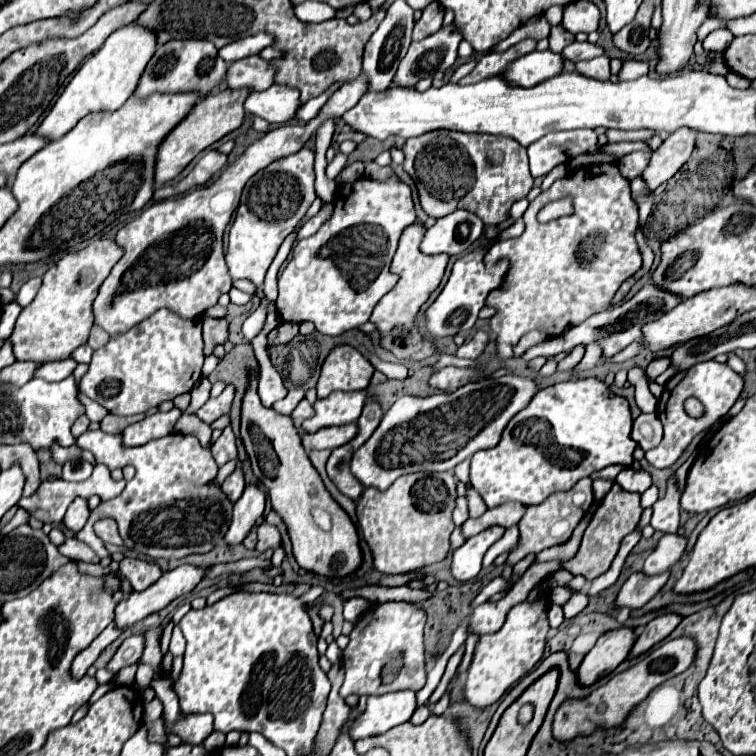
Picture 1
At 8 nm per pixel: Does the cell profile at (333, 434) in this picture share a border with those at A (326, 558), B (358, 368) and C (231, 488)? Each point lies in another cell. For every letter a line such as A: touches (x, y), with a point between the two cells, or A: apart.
A: touches (302, 440)
B: apart
C: apart

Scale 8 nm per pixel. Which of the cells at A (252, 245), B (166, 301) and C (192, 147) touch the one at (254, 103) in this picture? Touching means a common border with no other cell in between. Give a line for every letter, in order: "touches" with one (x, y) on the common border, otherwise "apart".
A: apart
B: touches (286, 123)
C: touches (244, 103)

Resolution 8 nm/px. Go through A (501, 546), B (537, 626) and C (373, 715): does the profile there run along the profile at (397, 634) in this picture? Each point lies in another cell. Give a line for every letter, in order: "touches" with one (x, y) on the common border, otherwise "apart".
A: apart
B: apart
C: touches (393, 691)

